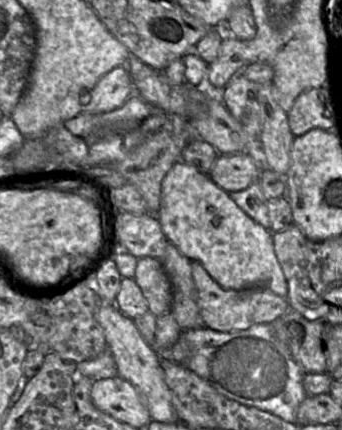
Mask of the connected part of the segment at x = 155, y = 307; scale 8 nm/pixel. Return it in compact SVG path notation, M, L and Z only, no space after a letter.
M152 257L139 258L134 280L146 299L149 311L156 318L170 312L172 286L159 259Z

